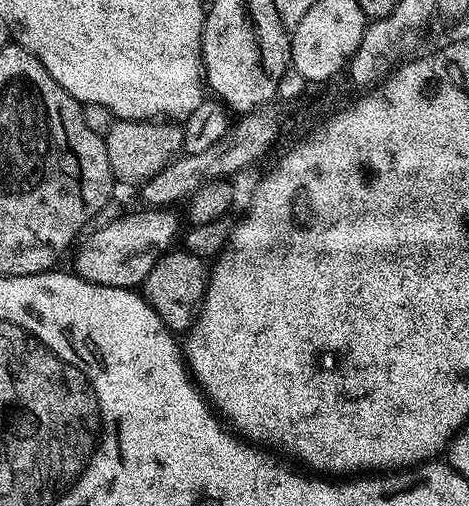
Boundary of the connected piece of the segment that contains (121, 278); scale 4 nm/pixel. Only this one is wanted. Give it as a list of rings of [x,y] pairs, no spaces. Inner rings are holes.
[[[170,207],[151,208],[133,216],[120,215],[109,226],[95,228],[87,241],[78,245],[74,271],[81,278],[101,286],[138,289],[163,255],[172,251],[175,235],[179,232],[179,216]]]

